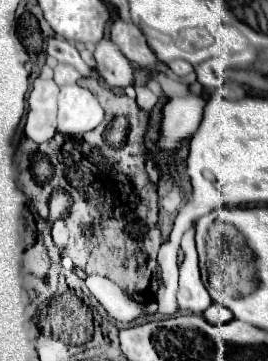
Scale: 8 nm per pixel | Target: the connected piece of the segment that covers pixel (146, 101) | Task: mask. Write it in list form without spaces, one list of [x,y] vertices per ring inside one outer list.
[[[135,85],[135,89],[137,89],[137,103],[139,103],[139,107],[141,107],[143,111],[151,113],[151,109],[153,109],[155,103],[157,103],[157,97],[155,97],[147,87]]]

